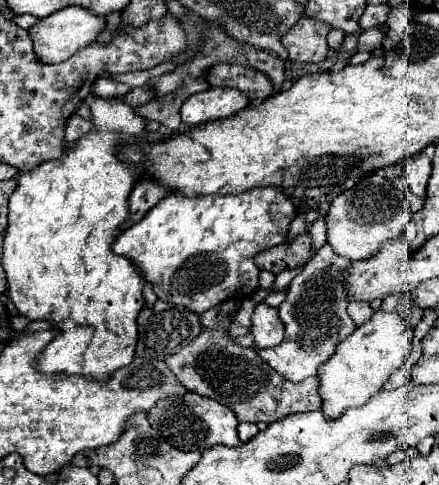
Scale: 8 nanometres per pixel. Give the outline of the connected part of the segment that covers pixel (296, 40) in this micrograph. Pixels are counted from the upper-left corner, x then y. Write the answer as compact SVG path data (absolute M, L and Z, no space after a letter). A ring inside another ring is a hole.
M304 17L288 35L284 35L282 45L288 51L290 61L304 61L304 63L320 63L328 57L328 43L326 35L332 27L328 23L320 23L318 19Z

